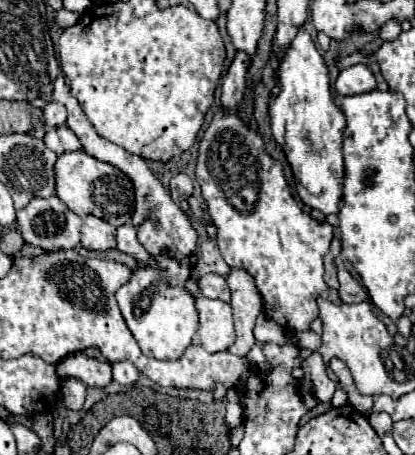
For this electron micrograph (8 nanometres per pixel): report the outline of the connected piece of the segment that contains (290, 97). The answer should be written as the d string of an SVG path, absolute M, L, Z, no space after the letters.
M305 28L299 30L291 42L285 58L279 62L279 68L273 76L281 84L281 94L273 98L269 106L271 130L275 142L283 148L287 162L291 164L293 176L299 186L299 198L309 206L321 210L325 216L339 212L341 202L341 182L343 182L343 130L345 116L335 106L329 88L327 66L313 46L311 36Z

